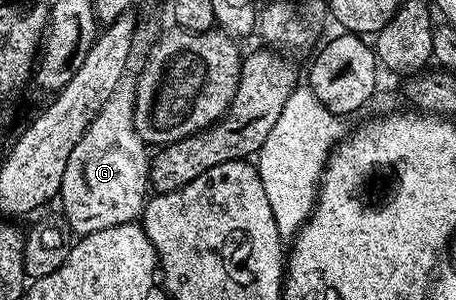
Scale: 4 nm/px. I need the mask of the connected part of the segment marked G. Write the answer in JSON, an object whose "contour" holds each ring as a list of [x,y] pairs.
{"contour":[[[124,78],[112,98],[104,102],[80,142],[76,142],[76,150],[72,150],[68,166],[64,166],[60,201],[71,230],[78,232],[74,234],[83,237],[96,230],[135,223],[146,207],[151,159],[148,146],[134,128],[132,84]]]}

